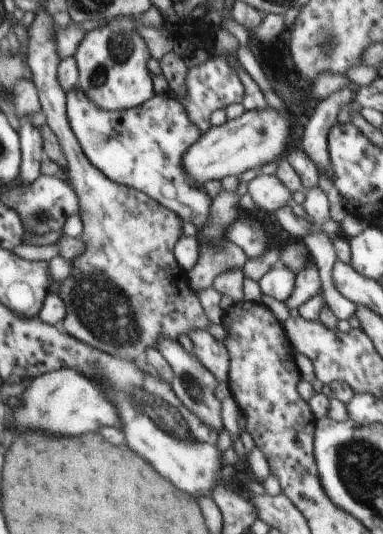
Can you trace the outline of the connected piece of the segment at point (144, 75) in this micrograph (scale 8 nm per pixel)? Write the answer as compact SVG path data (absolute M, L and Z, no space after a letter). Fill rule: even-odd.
M118 16L96 29L85 33L78 51L73 55L79 69L78 87L102 109L108 111L124 111L142 105L156 94L152 85L149 62L152 60L148 46L140 32L136 29L137 17Z

